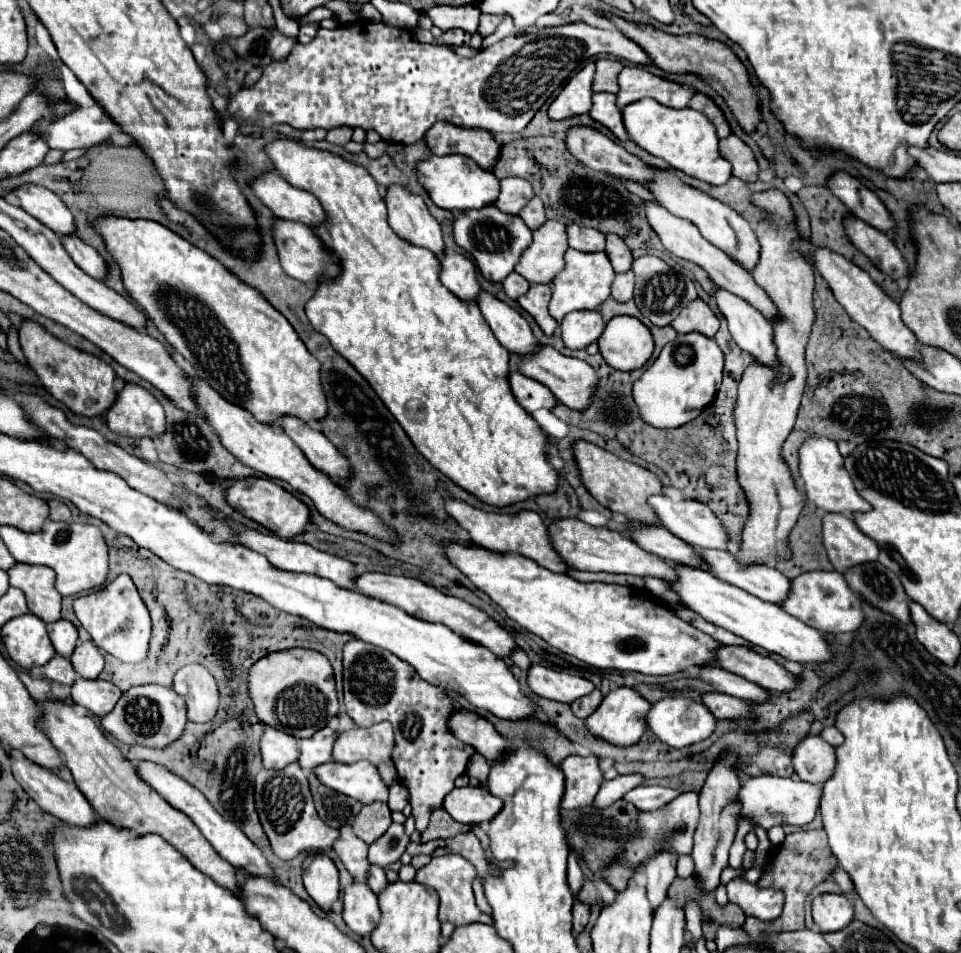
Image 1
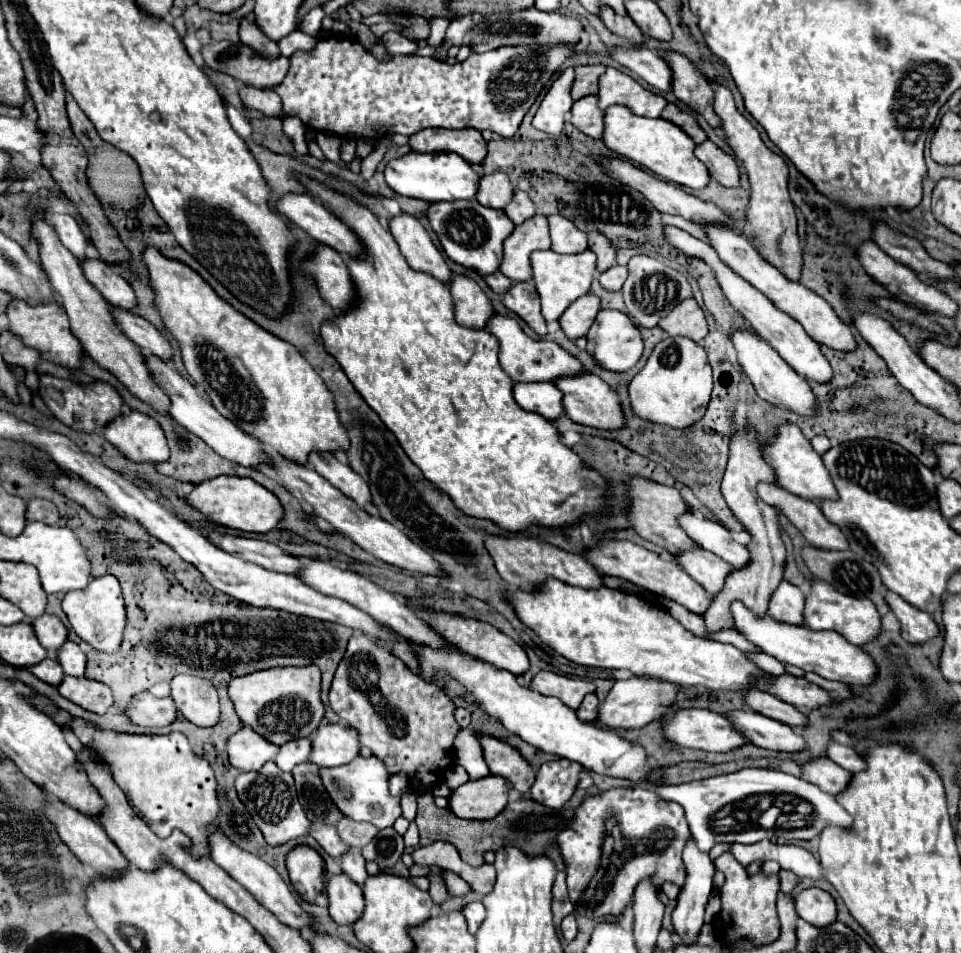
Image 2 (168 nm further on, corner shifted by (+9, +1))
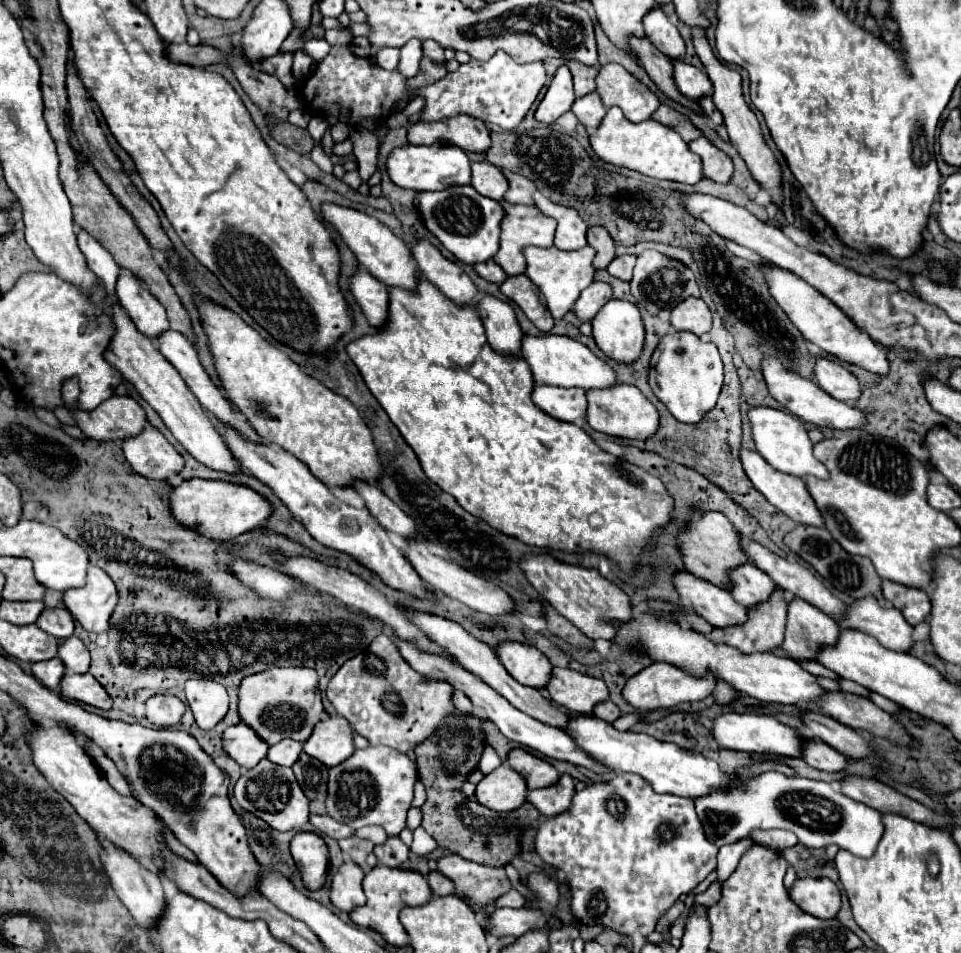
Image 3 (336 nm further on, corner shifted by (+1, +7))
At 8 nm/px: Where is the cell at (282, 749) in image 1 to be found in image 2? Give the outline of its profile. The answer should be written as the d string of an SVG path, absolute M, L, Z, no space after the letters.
M242 727L228 737L228 761L238 771L258 771L266 761L272 761L278 747L266 743L254 729Z

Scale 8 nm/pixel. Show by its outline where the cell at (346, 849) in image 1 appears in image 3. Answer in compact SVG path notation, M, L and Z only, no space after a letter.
M310 815L310 823L312 823L320 833L324 833L324 835L336 839L336 841L346 839L346 837L352 835L352 831L350 831L346 825L334 821L330 815Z

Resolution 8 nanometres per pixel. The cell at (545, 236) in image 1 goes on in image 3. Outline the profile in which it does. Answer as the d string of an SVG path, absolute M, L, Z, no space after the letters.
M502 201L506 209L506 217L502 221L502 235L500 235L500 249L494 255L494 261L508 273L508 275L522 275L526 271L526 259L522 257L522 249L528 245L536 247L552 247L554 243L554 231L556 231L556 221L552 217L546 217L540 209L536 207L524 207L524 205L508 205Z

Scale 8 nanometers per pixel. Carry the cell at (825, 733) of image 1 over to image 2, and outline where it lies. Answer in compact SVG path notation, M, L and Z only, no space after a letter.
M832 741L828 745L828 751L826 753L828 753L830 759L834 759L834 763L838 763L844 769L848 769L850 773L860 773L860 771L866 769L866 763L864 763L862 755L858 755L854 749L844 747L844 745L836 743L836 741Z

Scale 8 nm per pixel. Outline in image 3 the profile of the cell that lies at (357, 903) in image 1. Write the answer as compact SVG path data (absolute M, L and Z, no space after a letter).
M346 861L340 865L336 875L332 877L330 887L330 901L334 907L350 913L356 907L364 905L364 891L362 891L362 879L364 871L354 865L352 861Z

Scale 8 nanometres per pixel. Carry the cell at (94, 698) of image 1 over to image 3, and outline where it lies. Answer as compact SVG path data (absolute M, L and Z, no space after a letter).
M66 673L60 683L60 693L66 699L82 701L82 703L94 705L98 709L112 709L112 697L90 673L84 673L84 675Z

